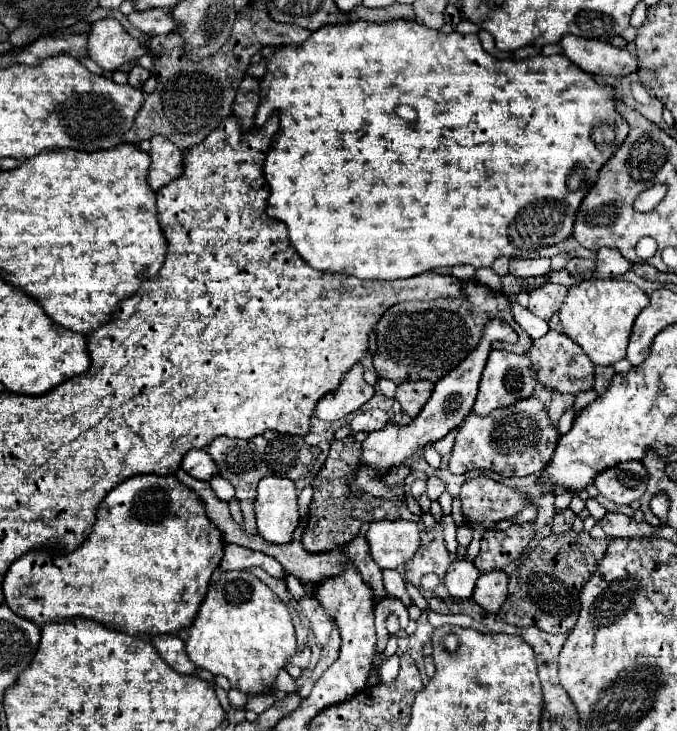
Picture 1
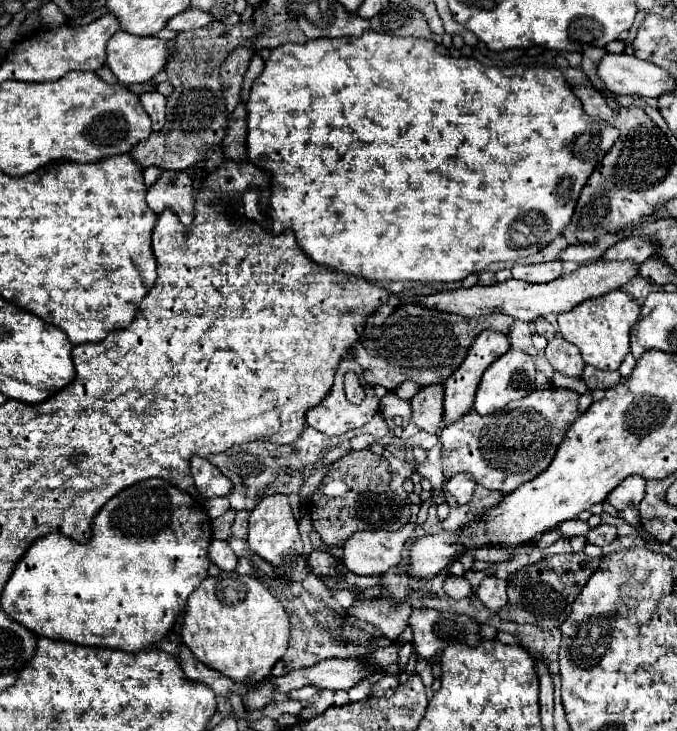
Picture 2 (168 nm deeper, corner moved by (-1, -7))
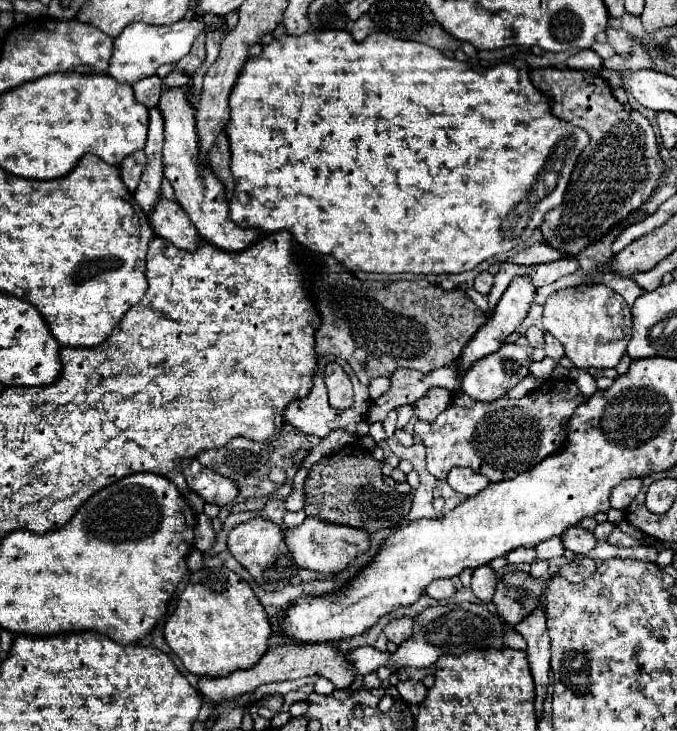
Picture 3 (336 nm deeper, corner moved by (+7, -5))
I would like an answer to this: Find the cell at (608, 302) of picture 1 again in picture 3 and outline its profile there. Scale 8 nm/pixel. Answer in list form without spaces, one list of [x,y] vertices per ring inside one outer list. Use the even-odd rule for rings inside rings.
[[[577,285],[577,287],[567,287],[551,293],[545,301],[545,311],[543,311],[543,327],[549,331],[553,337],[557,337],[565,349],[565,357],[573,361],[573,365],[582,369],[615,368],[619,359],[623,357],[627,343],[631,339],[631,311],[627,301],[609,289],[607,285]]]

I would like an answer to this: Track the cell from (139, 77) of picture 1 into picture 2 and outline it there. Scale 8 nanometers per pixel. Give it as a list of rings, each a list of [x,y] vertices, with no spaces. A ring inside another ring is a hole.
[[[151,91],[139,95],[139,99],[153,121],[153,129],[163,129],[161,125],[165,125],[165,97],[157,91]]]

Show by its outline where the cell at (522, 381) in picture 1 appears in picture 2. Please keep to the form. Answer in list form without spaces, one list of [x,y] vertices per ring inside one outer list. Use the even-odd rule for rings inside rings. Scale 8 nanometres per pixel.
[[[509,349],[483,373],[473,407],[479,415],[487,415],[531,391],[535,391],[531,357],[519,349]]]

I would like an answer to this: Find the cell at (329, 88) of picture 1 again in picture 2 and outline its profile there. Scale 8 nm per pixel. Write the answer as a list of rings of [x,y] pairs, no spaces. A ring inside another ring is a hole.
[[[365,31],[357,39],[315,39],[303,45],[287,43],[275,47],[265,61],[261,77],[257,77],[251,87],[247,101],[247,127],[251,129],[247,135],[247,149],[251,145],[249,153],[253,153],[251,161],[271,173],[271,197],[267,209],[271,233],[277,235],[287,227],[293,229],[303,253],[307,253],[311,261],[333,271],[369,281],[421,283],[461,281],[469,273],[483,271],[489,263],[523,259],[529,257],[529,253],[547,247],[569,225],[583,185],[619,137],[615,127],[593,119],[583,111],[581,101],[575,99],[573,87],[557,67],[487,67],[473,57],[453,57],[445,45],[431,39],[391,37],[375,31]]]

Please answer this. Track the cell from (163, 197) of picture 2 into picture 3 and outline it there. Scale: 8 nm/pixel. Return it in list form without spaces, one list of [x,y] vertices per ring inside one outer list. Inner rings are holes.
[[[163,197],[151,213],[151,227],[159,237],[165,237],[183,251],[195,251],[197,243],[201,241],[195,225],[189,221],[187,213],[183,213],[181,205]]]

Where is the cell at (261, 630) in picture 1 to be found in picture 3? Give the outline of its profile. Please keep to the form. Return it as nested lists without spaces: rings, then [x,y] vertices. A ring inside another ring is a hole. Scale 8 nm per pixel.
[[[205,567],[191,573],[177,609],[165,621],[163,637],[191,675],[225,677],[237,669],[253,667],[267,653],[271,623],[245,579],[225,567]]]

